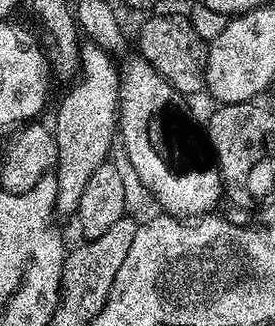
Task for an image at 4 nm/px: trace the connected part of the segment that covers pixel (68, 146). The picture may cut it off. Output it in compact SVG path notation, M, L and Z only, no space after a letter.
M84 44L79 54L77 80L70 86L72 89L64 95L55 113L53 132L59 160L55 162L53 175L57 179L55 212L60 218L74 218L78 214L89 175L93 175L93 171L110 158L107 156L111 153L111 144L117 141L121 69L118 64L115 66L115 61L116 58L99 45Z

